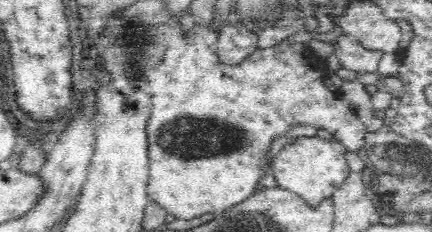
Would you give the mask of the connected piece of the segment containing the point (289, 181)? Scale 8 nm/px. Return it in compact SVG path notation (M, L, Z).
M302 136L287 144L274 156L271 170L279 188L292 190L304 198L308 206L316 207L340 190L350 176L350 166L346 162L347 151L346 147L335 138L326 140L318 136Z

